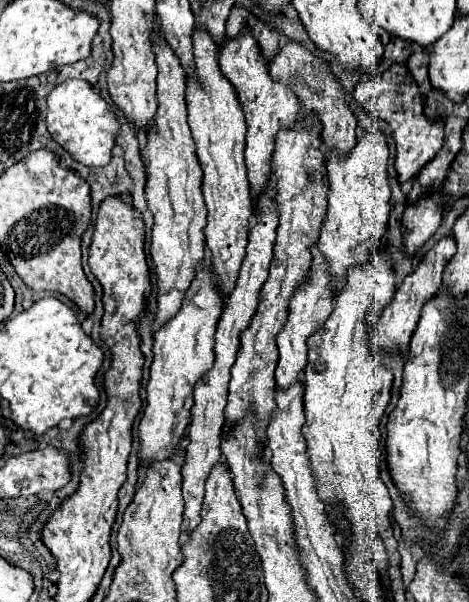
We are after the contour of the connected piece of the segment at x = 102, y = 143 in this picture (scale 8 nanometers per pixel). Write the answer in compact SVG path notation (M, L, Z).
M65 80L57 84L47 96L47 130L51 138L65 148L73 160L85 166L107 166L111 148L119 134L115 110L99 96L99 92L85 80Z

